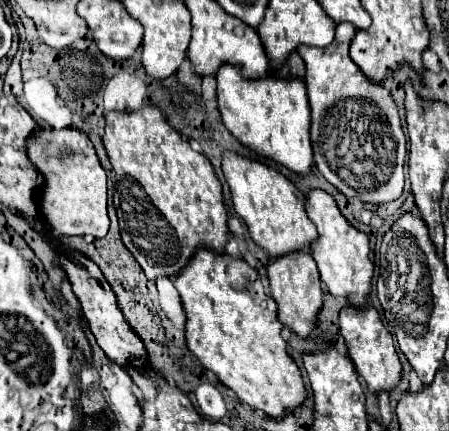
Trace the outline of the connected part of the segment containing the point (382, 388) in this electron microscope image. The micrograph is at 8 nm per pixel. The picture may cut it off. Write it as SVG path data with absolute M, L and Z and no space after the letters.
M345 306L339 314L339 332L345 338L349 358L353 362L357 374L365 380L367 388L375 394L391 392L401 380L401 362L395 352L393 338L389 334L389 330L383 326L377 310L371 306L365 306L365 308Z

